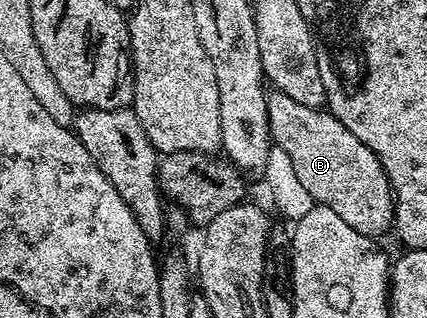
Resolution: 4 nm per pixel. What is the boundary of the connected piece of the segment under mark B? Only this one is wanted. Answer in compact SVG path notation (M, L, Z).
M276 89L268 96L268 128L273 142L288 153L298 179L317 204L333 209L360 234L378 237L391 228L395 198L384 165L329 110L306 107Z

